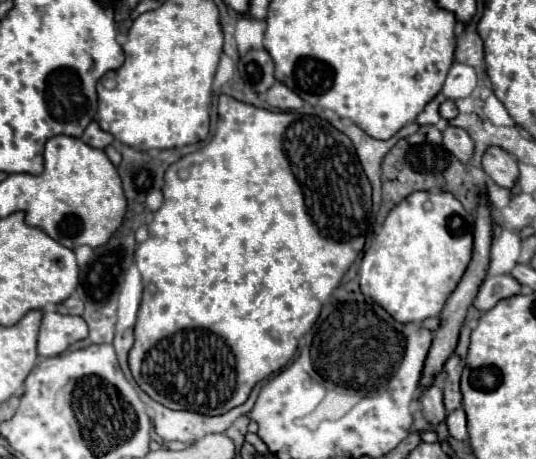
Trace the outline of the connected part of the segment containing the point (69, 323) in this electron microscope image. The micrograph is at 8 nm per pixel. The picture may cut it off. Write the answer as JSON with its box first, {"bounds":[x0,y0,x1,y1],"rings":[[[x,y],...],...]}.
{"bounds":[38,311,88,357],"rings":[[[46,311],[38,335],[38,355],[54,357],[64,353],[72,343],[88,335],[88,325],[82,317]]]}

